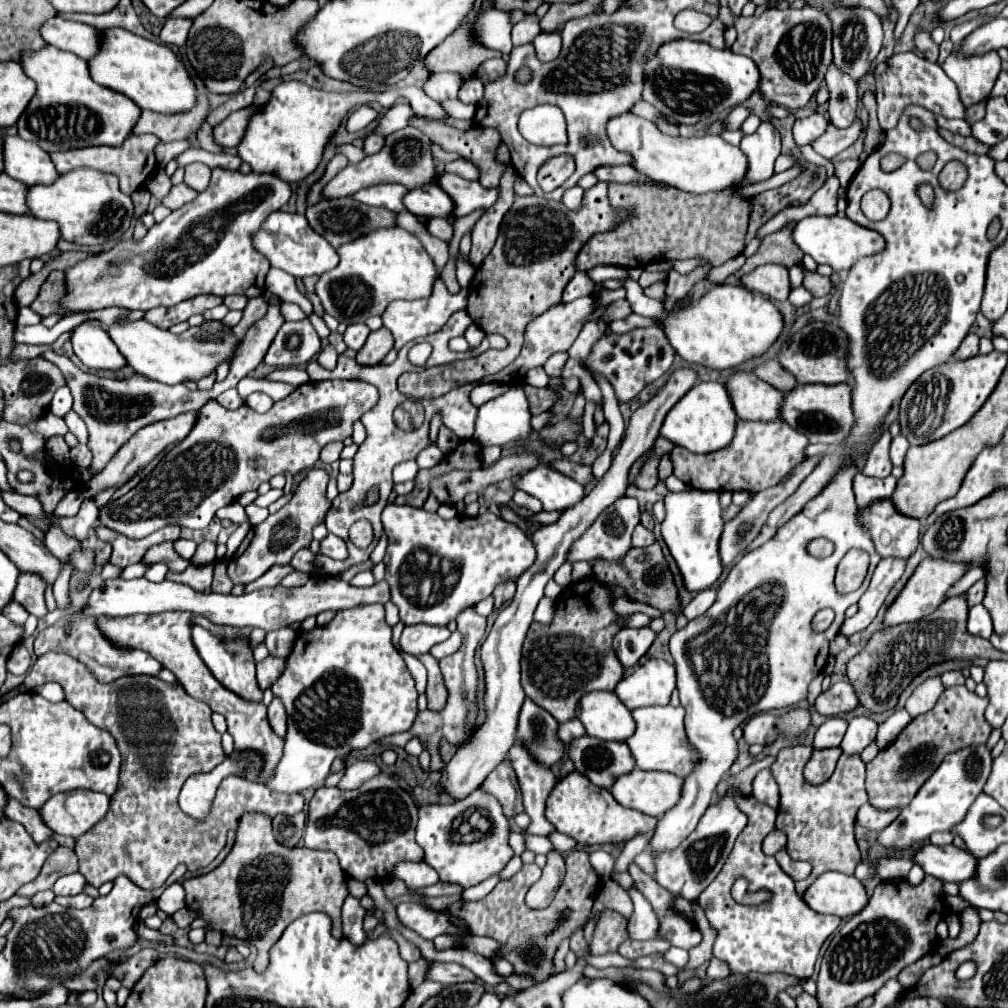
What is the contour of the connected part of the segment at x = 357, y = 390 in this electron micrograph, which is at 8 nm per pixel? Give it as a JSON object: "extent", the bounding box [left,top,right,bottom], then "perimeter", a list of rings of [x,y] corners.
{"extent":[101,379,377,539],"perimeter":[[[331,379],[297,387],[287,399],[277,401],[271,411],[263,415],[255,413],[249,407],[227,411],[217,401],[211,401],[199,411],[199,421],[195,423],[195,429],[189,433],[187,439],[173,447],[135,489],[131,489],[117,501],[111,501],[109,505],[101,507],[101,521],[109,529],[131,539],[145,537],[171,523],[189,529],[205,529],[215,517],[217,509],[231,505],[241,493],[255,491],[263,481],[269,481],[279,473],[289,471],[291,475],[297,475],[299,471],[313,467],[317,463],[319,451],[327,443],[351,437],[353,423],[361,419],[363,413],[373,409],[377,399],[377,389],[365,381]]]}

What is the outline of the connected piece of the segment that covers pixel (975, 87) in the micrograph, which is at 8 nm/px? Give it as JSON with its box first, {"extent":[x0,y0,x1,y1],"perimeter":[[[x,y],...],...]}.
{"extent":[941,49,1001,107],"perimeter":[[[953,49],[941,67],[947,77],[957,83],[963,105],[971,107],[989,97],[1001,73],[1001,59],[997,51],[969,57]]]}

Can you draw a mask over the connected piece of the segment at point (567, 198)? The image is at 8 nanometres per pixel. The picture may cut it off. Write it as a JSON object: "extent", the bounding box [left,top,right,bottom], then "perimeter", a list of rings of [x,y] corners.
{"extent":[563,185,583,209],"perimeter":[[[579,185],[571,187],[571,191],[567,191],[567,195],[563,195],[563,205],[569,209],[579,209],[583,201],[583,189]]]}

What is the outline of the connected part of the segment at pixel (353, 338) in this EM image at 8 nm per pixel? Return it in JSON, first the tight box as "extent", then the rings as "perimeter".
{"extent":[343,323,371,351],"perimeter":[[[355,323],[355,325],[349,325],[349,327],[347,327],[343,339],[345,339],[345,343],[347,343],[349,349],[359,351],[359,349],[365,345],[369,333],[371,333],[371,331],[369,331],[369,327],[367,327],[365,323]]]}

